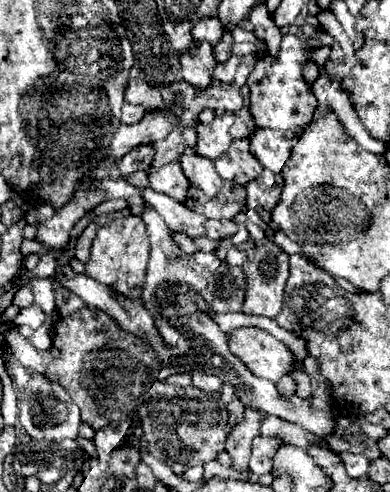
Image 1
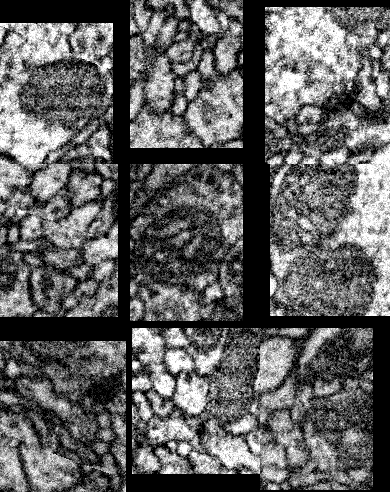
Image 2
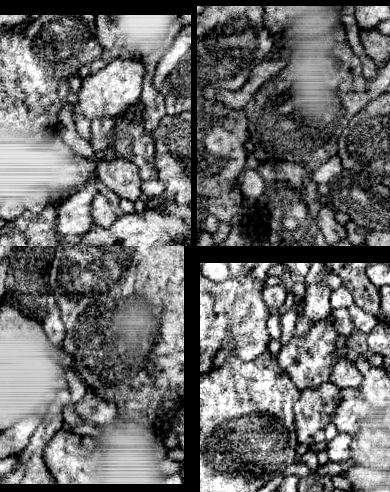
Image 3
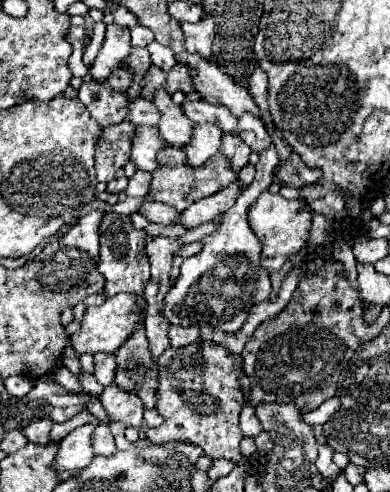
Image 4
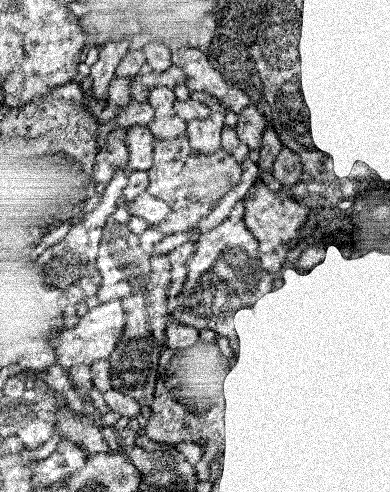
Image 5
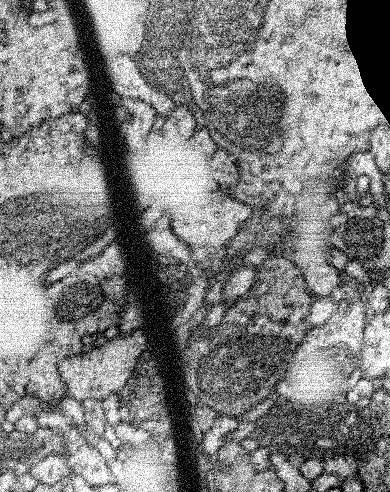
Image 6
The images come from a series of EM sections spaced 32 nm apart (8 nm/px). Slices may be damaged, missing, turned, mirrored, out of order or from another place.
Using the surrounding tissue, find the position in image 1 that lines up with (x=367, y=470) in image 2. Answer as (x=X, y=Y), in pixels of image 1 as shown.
(x=171, y=467)

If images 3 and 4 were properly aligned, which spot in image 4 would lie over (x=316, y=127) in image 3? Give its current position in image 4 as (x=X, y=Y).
(x=315, y=367)

